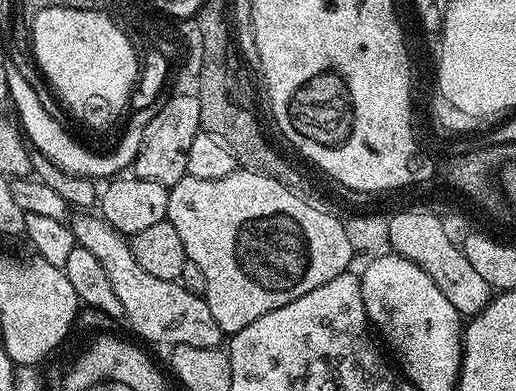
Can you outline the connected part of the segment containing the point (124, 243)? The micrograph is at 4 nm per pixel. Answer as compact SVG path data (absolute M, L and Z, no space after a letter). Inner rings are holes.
M99 214L77 215L80 216L76 220L73 218L70 223L76 245L82 249L90 249L90 253L98 257L98 265L102 265L124 310L123 322L126 321L132 326L137 340L145 339L140 340L145 344L168 343L169 348L198 345L202 349L220 347L225 342L224 330L218 325L218 321L214 321L214 313L210 313L210 305L203 294L186 289L183 283L177 280L154 277L151 273L146 273L146 269L142 269L142 265L138 265L134 257L131 242Z

